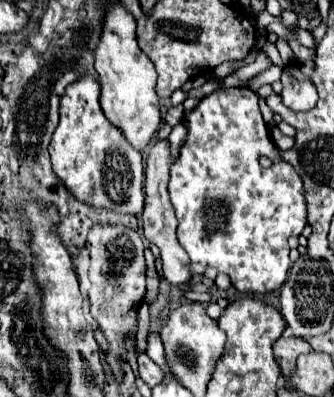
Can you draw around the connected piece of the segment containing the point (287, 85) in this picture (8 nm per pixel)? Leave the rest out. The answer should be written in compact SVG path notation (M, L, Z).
M290 62L282 70L282 102L290 110L306 112L312 110L318 102L318 92L314 82L300 70L298 62Z

